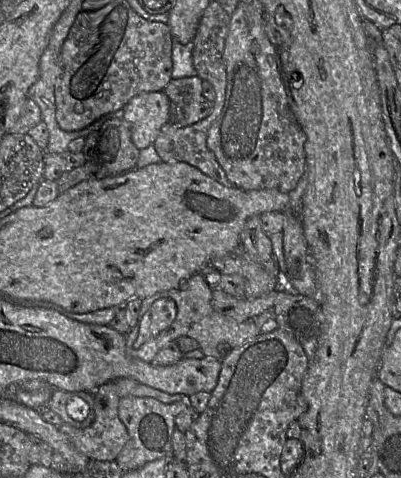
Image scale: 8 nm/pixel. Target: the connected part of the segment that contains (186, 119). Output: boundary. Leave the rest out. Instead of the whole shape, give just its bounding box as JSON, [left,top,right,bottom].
[163,75,214,127]

